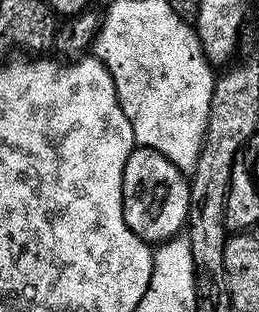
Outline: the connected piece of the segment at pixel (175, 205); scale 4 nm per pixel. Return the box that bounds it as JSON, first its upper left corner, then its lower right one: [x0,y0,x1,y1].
[123,145,189,245]

